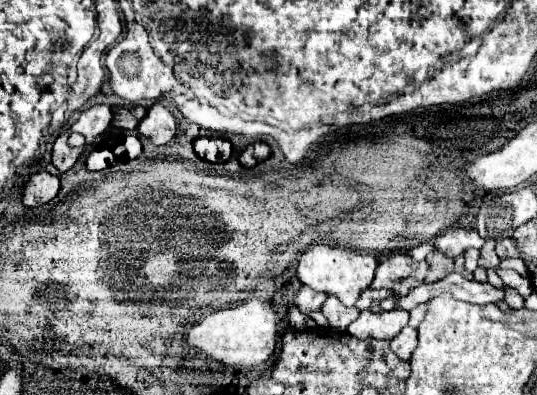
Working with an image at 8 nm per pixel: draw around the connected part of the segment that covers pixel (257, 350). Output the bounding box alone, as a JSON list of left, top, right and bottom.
[187,298,281,366]

